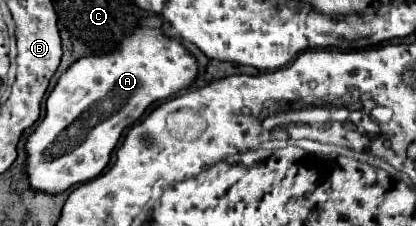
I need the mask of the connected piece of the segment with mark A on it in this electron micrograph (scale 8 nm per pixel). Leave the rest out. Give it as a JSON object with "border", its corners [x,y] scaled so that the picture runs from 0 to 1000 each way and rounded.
{"border":[[[356,71],[332,97],[327,133],[298,150],[279,212],[240,248],[202,248],[168,283],[168,301],[139,345],[130,398],[111,442],[111,504],[91,566],[63,619],[63,770],[72,832],[106,858],[144,858],[183,814],[202,814],[212,788],[245,770],[264,717],[264,681],[284,637],[293,584],[341,522],[356,469],[394,447],[404,425],[447,398],[476,336],[471,257],[423,177],[389,142],[389,88],[380,71]]]}

